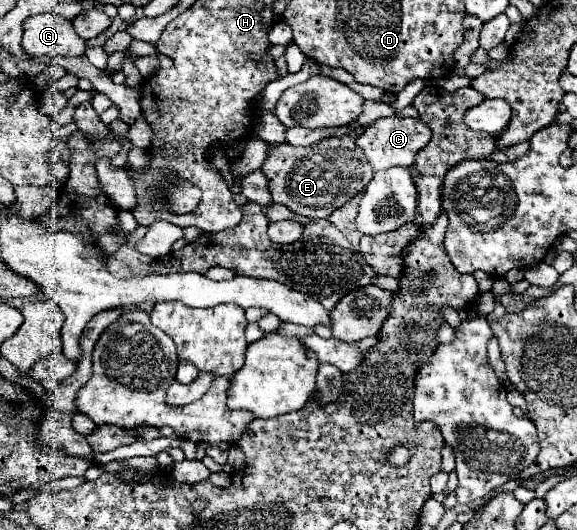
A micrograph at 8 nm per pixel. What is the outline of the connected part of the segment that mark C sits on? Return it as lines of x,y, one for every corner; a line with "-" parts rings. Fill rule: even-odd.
384,117
374,121
370,127
366,127
360,135
356,145
364,151
372,171
382,171
390,167
412,167
416,153
430,141
432,131
420,121
420,119
400,119
400,117

